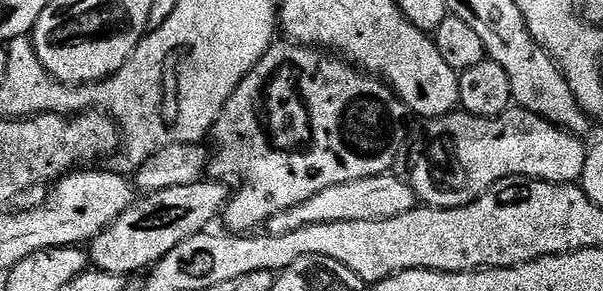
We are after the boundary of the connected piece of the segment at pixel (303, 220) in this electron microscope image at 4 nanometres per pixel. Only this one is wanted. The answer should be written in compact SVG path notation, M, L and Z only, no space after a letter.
M394 172L373 175L369 179L353 179L353 183L337 183L337 187L327 187L325 191L299 203L297 207L289 207L289 211L281 211L281 215L273 215L265 229L268 234L281 236L291 231L300 231L313 224L331 224L348 222L372 222L395 219L406 215L417 208L417 198L413 187L406 176L395 177Z

